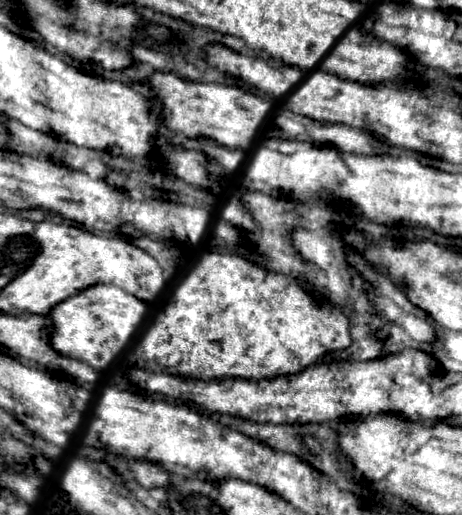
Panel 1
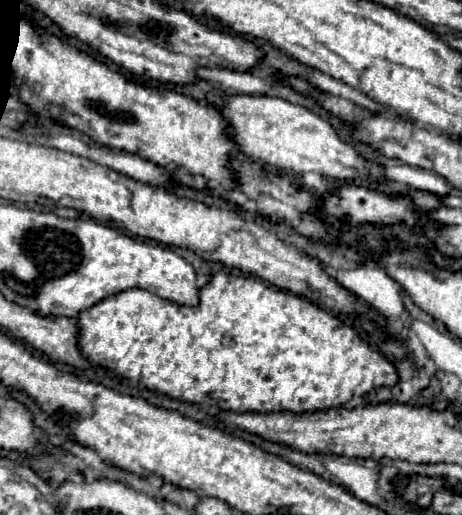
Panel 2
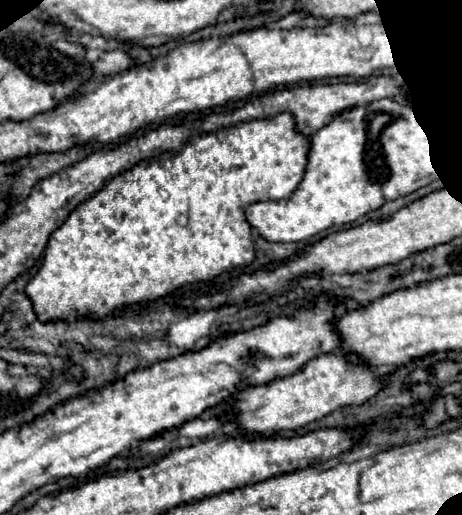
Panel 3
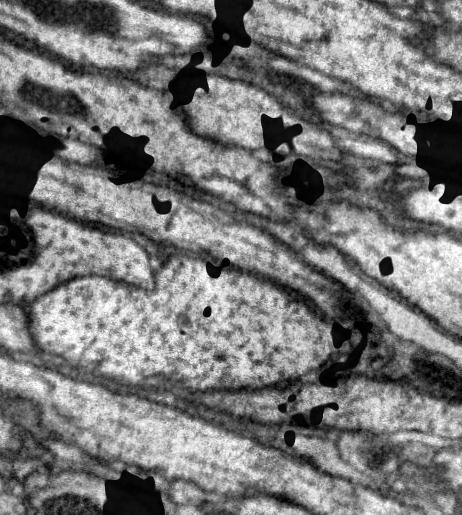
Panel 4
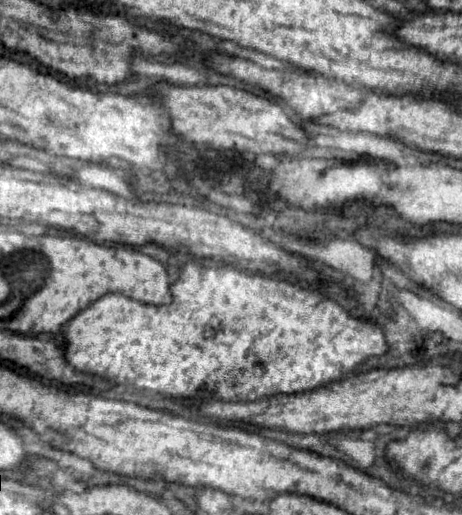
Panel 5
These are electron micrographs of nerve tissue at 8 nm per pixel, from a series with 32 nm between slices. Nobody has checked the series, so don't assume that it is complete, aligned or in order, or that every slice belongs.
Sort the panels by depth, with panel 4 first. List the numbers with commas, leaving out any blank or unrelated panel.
4, 2, 5, 1, 3

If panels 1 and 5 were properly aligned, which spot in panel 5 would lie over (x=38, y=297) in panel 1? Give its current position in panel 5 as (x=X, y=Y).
(x=53, y=315)

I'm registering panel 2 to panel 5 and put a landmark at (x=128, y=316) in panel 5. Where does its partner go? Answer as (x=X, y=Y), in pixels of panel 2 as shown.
(x=149, y=312)

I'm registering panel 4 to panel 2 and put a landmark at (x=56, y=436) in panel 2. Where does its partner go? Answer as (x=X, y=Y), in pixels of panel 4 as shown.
(x=17, y=426)

